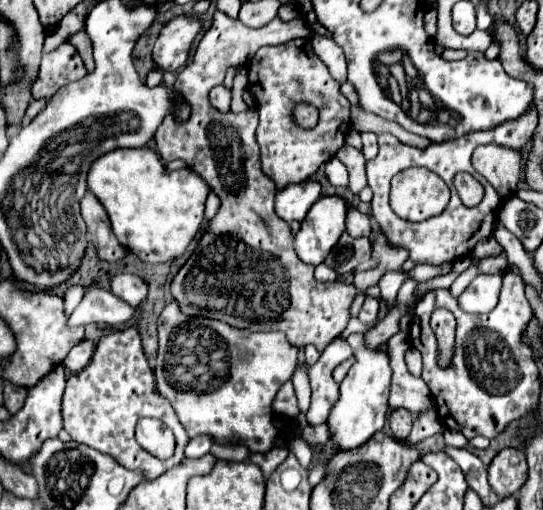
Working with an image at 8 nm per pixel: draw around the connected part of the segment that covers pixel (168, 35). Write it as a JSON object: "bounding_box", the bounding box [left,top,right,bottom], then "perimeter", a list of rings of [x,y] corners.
{"bounding_box":[154,16,200,72],"perimeter":[[[176,16],[160,32],[154,54],[156,66],[164,72],[176,72],[186,64],[190,44],[200,30],[200,22],[194,16]]]}

